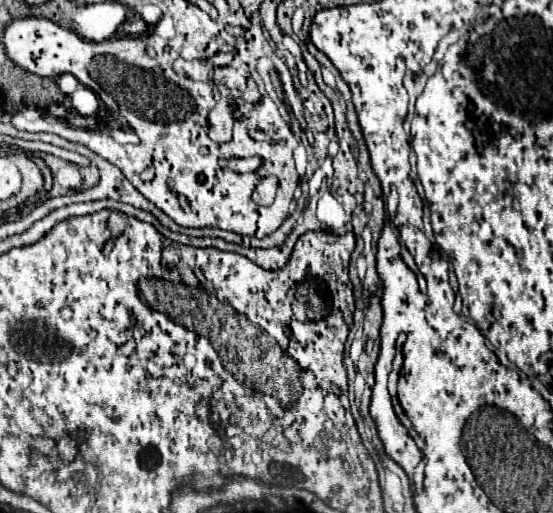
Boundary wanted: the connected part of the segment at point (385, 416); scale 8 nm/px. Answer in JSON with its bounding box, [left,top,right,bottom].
[370,390,422,479]

